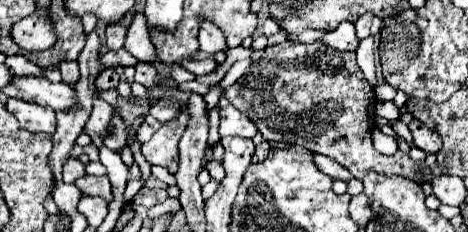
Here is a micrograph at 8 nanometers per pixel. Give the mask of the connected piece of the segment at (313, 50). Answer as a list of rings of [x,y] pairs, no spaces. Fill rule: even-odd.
[[[280,43],[268,45],[264,55],[254,61],[246,73],[224,91],[224,97],[244,115],[248,115],[266,141],[284,141],[300,145],[308,151],[328,155],[342,167],[346,167],[354,179],[364,179],[368,171],[382,175],[402,175],[420,183],[420,169],[424,163],[414,163],[406,153],[396,151],[392,157],[374,149],[372,131],[375,128],[376,97],[372,85],[366,81],[362,69],[356,65],[356,53],[336,51],[322,43]]]

